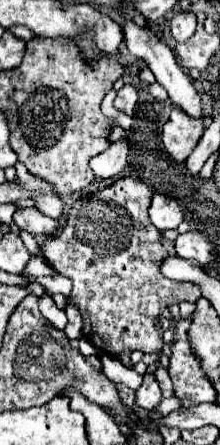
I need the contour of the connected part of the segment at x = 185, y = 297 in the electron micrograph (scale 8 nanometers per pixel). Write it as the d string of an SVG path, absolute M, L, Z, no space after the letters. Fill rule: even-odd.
M122 177L114 185L100 191L92 191L78 199L68 211L66 225L42 243L42 251L48 263L60 275L70 277L72 281L70 299L76 303L82 315L84 339L90 341L102 353L110 353L114 357L130 355L136 349L144 353L160 353L164 347L164 339L162 327L158 327L158 315L174 303L194 303L200 297L200 289L196 285L176 283L160 273L160 263L166 257L176 255L176 251L174 241L166 241L162 233L150 223L150 201L152 191L148 185L132 177Z

